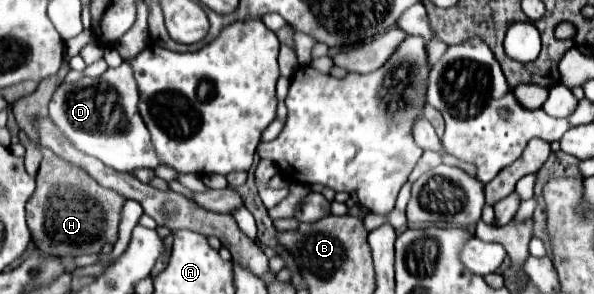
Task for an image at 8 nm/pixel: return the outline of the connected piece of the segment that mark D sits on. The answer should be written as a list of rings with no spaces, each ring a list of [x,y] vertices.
[[[125,63],[117,69],[107,69],[95,79],[81,77],[77,83],[61,83],[49,101],[49,117],[79,151],[97,157],[115,171],[131,173],[137,167],[155,169],[159,165],[149,131],[137,111],[137,85],[133,73]]]

